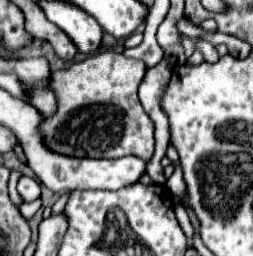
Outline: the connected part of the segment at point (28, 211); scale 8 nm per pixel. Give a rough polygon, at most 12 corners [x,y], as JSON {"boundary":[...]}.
{"boundary":[[40,198],[24,202],[19,206],[26,220],[31,219],[42,206]]}

